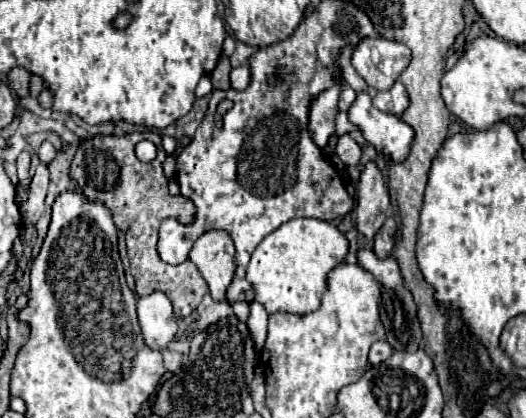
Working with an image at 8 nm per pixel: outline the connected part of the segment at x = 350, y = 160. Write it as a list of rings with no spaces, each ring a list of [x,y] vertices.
[[[349,134],[339,136],[339,142],[337,142],[335,152],[337,152],[337,156],[339,156],[347,166],[357,166],[357,164],[359,164],[361,148],[359,148],[359,144],[357,144]]]

